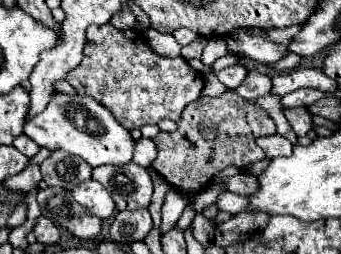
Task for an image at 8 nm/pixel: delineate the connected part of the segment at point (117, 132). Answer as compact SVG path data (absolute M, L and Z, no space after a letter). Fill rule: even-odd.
M53 93L53 101L49 101L49 105L41 113L37 113L37 117L29 117L23 131L39 147L47 147L51 151L63 149L67 153L79 155L91 167L107 163L125 165L133 161L135 139L129 135L129 131L119 125L119 121L99 101L93 101L93 97L85 97L79 93Z

